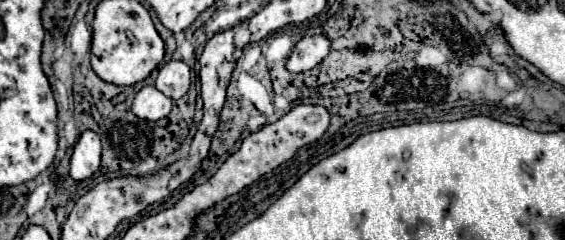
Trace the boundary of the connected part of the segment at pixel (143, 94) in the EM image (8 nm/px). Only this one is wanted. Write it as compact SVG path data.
M144 85L132 103L132 113L138 119L146 121L160 121L172 111L172 99L160 93L154 85Z

